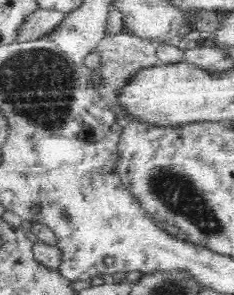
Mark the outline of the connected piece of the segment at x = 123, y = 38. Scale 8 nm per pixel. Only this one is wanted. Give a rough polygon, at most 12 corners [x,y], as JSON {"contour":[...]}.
{"contour":[[124,26],[104,35],[99,93],[128,119],[120,90],[136,72],[160,64],[157,43]]}

